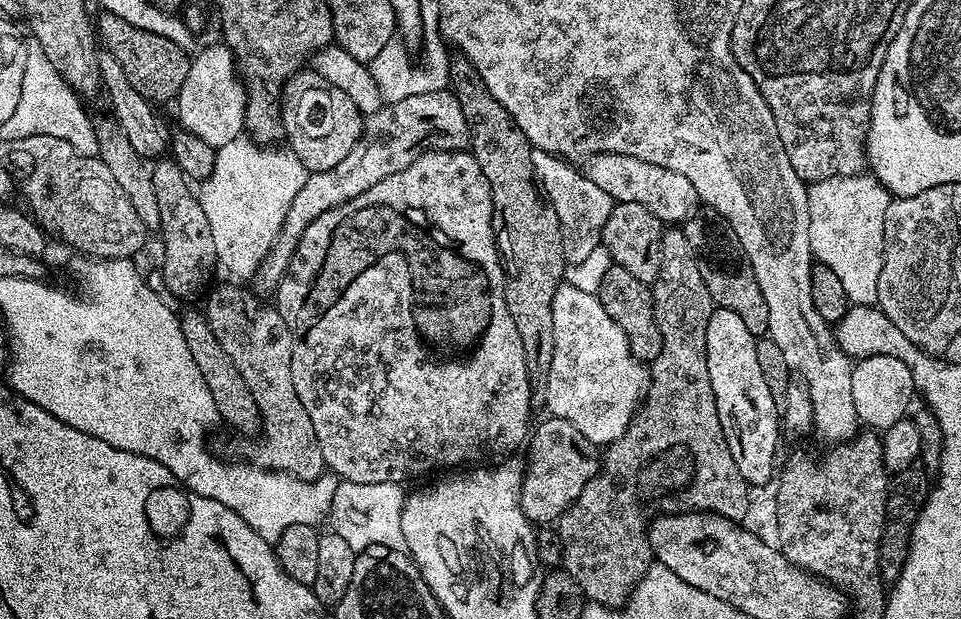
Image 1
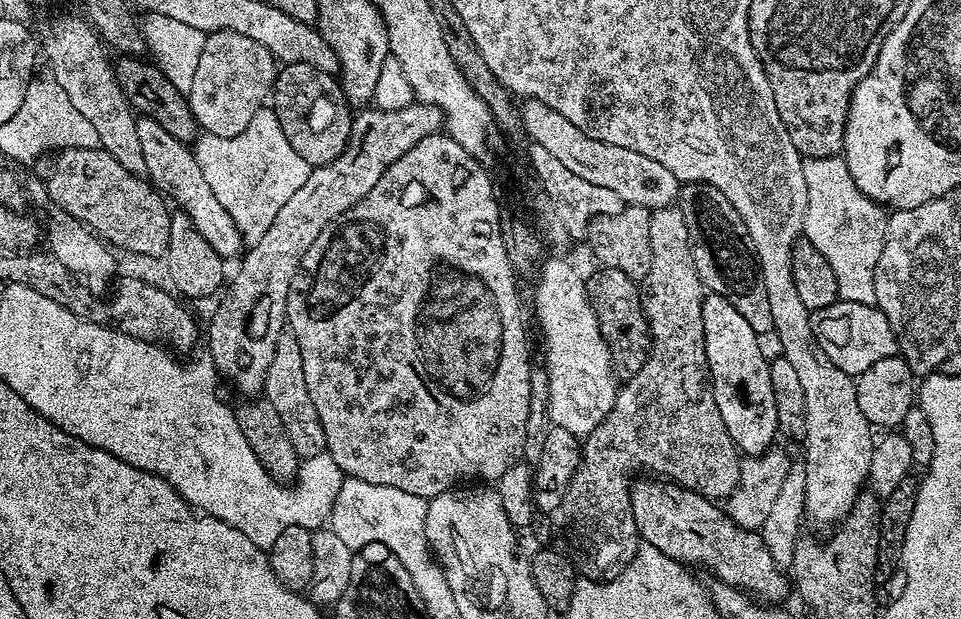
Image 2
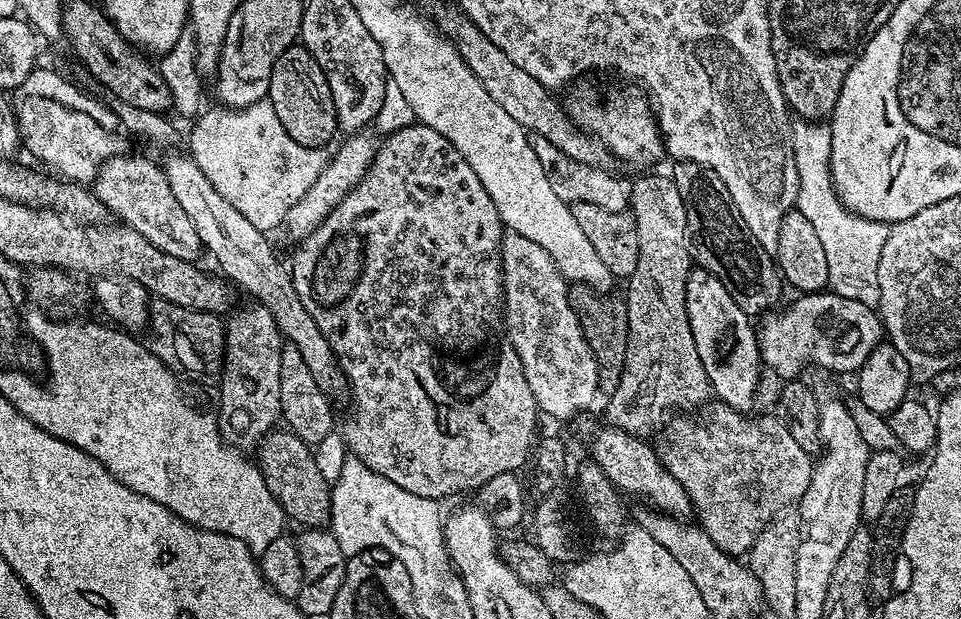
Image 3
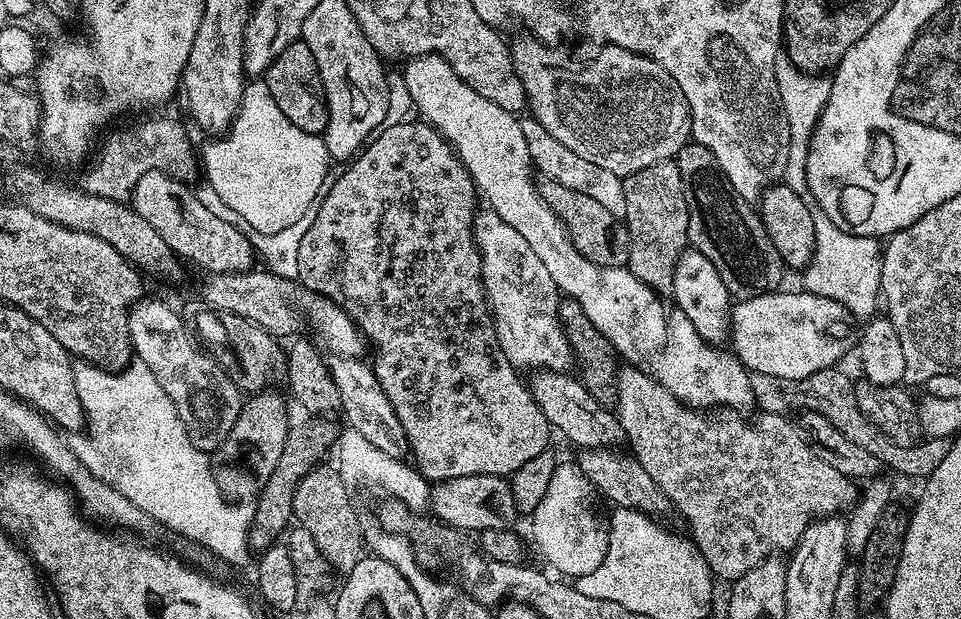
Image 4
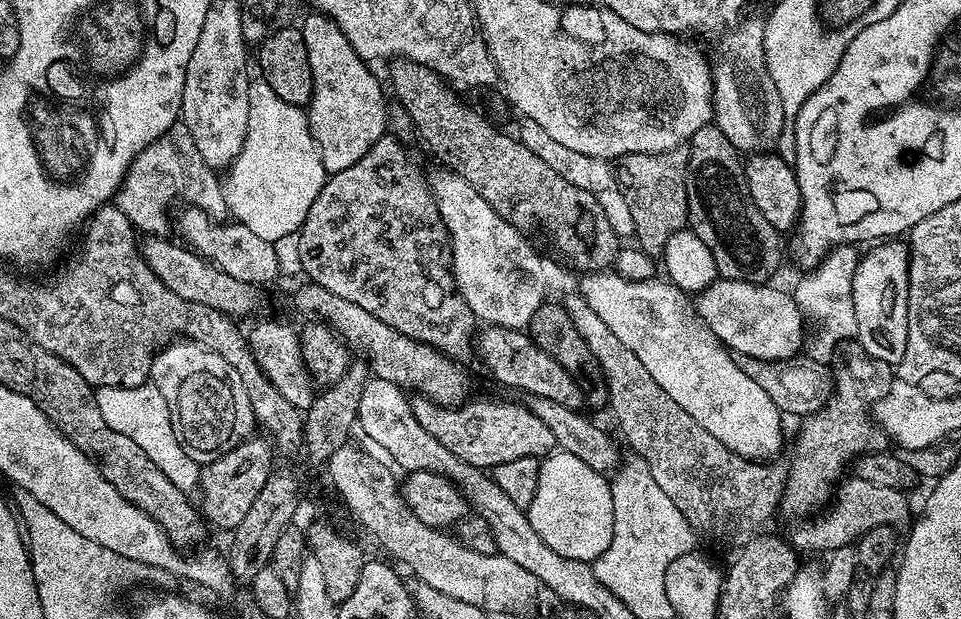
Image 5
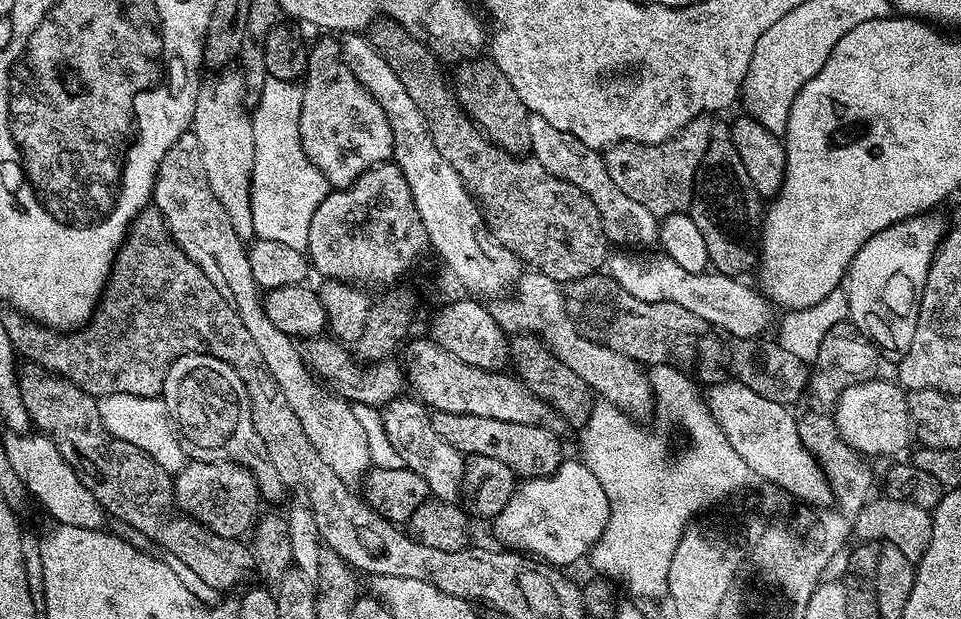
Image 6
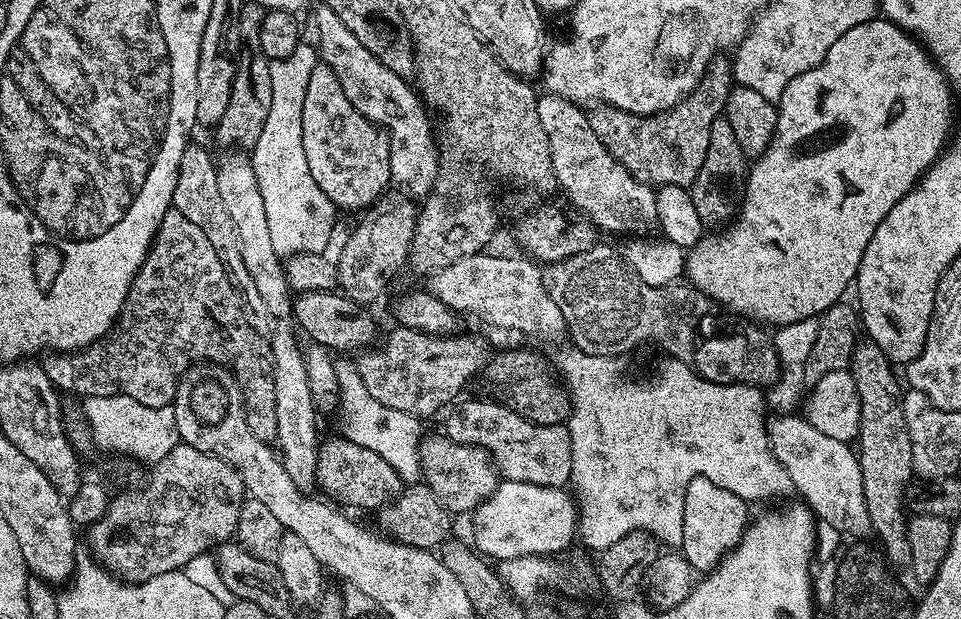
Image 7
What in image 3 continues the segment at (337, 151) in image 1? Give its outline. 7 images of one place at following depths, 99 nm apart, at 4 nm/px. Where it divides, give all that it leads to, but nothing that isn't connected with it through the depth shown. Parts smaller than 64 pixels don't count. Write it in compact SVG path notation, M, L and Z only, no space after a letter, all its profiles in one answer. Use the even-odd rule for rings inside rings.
M291 44L280 55L278 62L274 62L266 99L274 106L274 114L278 114L278 122L282 122L286 134L290 134L298 146L324 148L338 136L334 98L330 94L326 74L303 44Z

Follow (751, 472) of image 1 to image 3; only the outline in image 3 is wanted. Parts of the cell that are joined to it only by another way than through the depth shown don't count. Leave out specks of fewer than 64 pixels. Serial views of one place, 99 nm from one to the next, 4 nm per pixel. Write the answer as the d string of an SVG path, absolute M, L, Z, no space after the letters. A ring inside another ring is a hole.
M699 266L693 267L686 278L686 314L694 333L694 346L698 346L698 358L702 358L708 386L715 399L736 412L751 413L762 373L760 342L753 321L740 309L738 302L730 298L730 290L726 290L714 274Z

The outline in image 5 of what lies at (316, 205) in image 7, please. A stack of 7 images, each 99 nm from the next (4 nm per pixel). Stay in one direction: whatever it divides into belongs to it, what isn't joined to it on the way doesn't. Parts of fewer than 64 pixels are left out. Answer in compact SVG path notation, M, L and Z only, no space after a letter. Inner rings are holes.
M264 80L249 83L250 118L246 142L222 180L231 219L247 226L269 242L295 237L322 190L326 173L318 146L308 129L308 113L290 102L282 102Z

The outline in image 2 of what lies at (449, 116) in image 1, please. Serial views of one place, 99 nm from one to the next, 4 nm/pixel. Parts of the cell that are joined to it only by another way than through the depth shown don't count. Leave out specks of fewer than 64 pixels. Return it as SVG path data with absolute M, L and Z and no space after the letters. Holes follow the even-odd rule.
M414 102L410 106L402 106L402 110L382 110L368 106L361 112L364 113L361 116L359 113L352 121L348 145L344 147L342 154L338 154L334 162L313 168L306 183L298 186L298 191L287 200L286 206L278 210L278 218L270 222L270 230L255 237L255 243L243 253L236 277L227 281L222 292L224 297L217 302L216 309L208 320L206 343L213 356L214 366L225 381L232 380L233 386L241 392L241 397L256 398L263 393L266 370L270 368L270 358L274 358L274 346L278 344L280 333L286 328L290 282L300 269L306 250L314 246L314 238L318 238L318 234L322 234L325 226L338 218L338 214L346 214L350 206L366 198L366 194L374 190L374 182L378 182L378 178L382 178L382 174L386 174L386 170L390 170L390 166L394 166L394 162L398 162L398 158L402 158L406 150L422 142L422 138L437 135L444 128L444 115L433 104Z

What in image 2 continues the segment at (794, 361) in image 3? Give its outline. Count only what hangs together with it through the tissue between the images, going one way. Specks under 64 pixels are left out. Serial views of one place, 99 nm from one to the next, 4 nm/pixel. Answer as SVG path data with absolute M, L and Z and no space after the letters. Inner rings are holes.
M835 300L826 310L811 313L814 338L834 366L842 370L847 376L857 377L866 370L870 370L872 363L882 356L897 355L898 345L896 335L882 310L875 304L850 302L849 300Z

